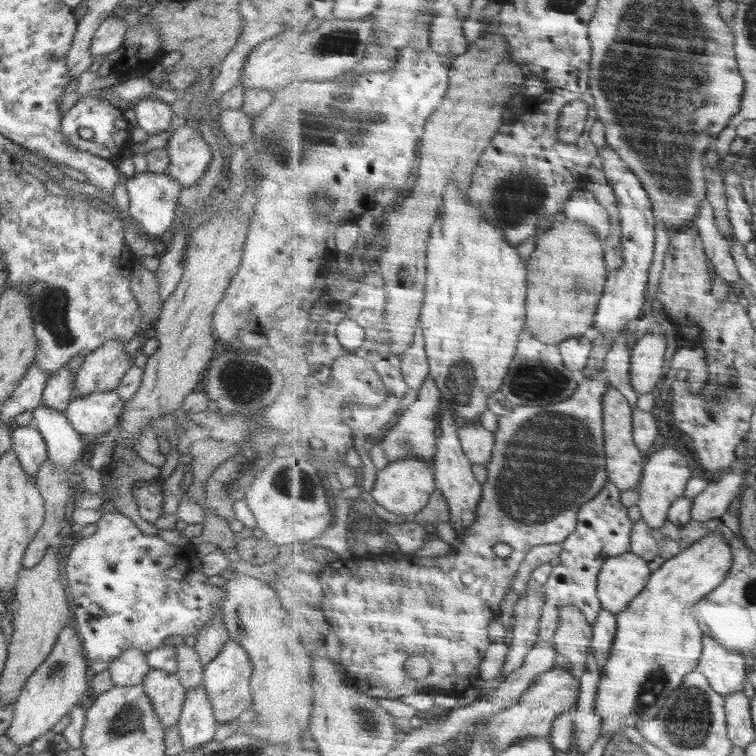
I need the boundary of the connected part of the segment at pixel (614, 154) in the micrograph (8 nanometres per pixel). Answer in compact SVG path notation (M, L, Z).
M607 144L599 154L602 158L606 158L606 176L614 188L621 213L621 236L624 248L622 252L626 264L616 272L611 272L607 292L600 304L600 313L595 319L595 326L600 329L601 334L612 333L619 336L622 331L631 330L648 311L647 289L656 250L658 219L655 217L655 206L645 184L637 174L634 174L634 170L628 166L628 162L620 156L620 153Z

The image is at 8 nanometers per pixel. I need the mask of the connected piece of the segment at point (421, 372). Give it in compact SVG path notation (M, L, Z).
M421 328L416 332L415 342L402 360L402 371L413 389L421 389L431 375L430 358L426 347L427 340Z

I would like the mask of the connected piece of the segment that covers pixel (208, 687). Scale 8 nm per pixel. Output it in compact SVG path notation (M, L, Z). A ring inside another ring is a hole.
M229 640L214 660L204 665L203 684L218 724L234 722L250 715L253 706L251 674L253 666L248 653L236 641Z

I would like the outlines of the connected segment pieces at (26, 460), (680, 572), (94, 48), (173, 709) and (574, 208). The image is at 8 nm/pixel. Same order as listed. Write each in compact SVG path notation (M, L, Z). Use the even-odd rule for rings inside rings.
M18 426L11 430L12 450L22 468L34 479L40 464L49 458L44 438L34 426Z
M711 532L704 540L693 544L683 554L669 560L663 568L652 575L646 590L639 594L624 612L618 614L619 633L612 647L611 657L605 666L597 696L596 712L604 719L602 736L623 736L628 726L636 727L660 716L673 692L684 684L687 676L699 669L704 650L703 631L695 618L694 608L728 580L735 563L735 552L731 544L719 532Z
M114 14L108 15L93 34L90 52L94 60L104 55L114 57L121 47L127 31L127 23Z
M150 667L141 685L163 727L176 725L187 693L178 676Z
M588 189L576 191L572 198L567 201L564 213L568 220L593 226L605 242L612 232L610 212L596 200L594 194Z

